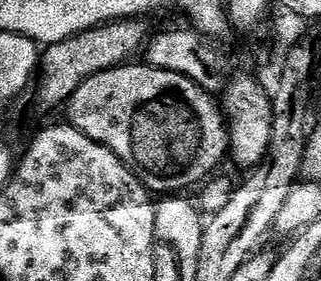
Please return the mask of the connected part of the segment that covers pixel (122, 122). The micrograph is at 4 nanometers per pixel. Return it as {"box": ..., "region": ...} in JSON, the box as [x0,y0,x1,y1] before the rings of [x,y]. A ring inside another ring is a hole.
{"box":[64,65,230,196],"region":[[[134,65],[102,70],[96,76],[84,80],[64,107],[65,121],[84,132],[84,136],[96,140],[101,146],[107,146],[155,195],[174,196],[186,192],[189,186],[197,187],[205,183],[221,164],[222,157],[227,157],[230,148],[226,115],[222,113],[215,95],[188,80],[188,76],[180,76],[155,66]]]}

